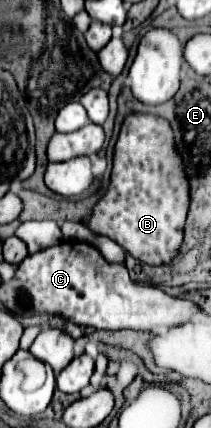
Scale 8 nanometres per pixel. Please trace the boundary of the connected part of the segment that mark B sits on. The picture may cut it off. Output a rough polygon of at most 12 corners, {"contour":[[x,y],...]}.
{"contour":[[128,114],[86,228],[144,264],[180,252],[170,122]]}

